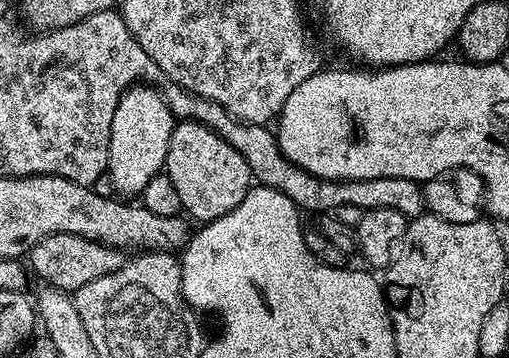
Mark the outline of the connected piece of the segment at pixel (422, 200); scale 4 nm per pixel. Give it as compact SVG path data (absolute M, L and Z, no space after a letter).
M170 83L165 86L164 96L170 114L178 121L195 121L220 135L240 155L244 155L244 163L248 163L251 178L257 184L267 185L276 193L288 195L292 203L299 210L306 209L313 215L326 215L336 207L360 207L361 209L391 209L400 211L408 219L421 217L427 212L426 191L419 182L403 177L385 177L384 179L356 179L355 181L333 181L332 179L320 178L304 171L299 165L293 165L285 157L278 146L278 138L273 128L265 125L247 125L228 115L220 103L212 103L212 99L204 99L184 87Z

